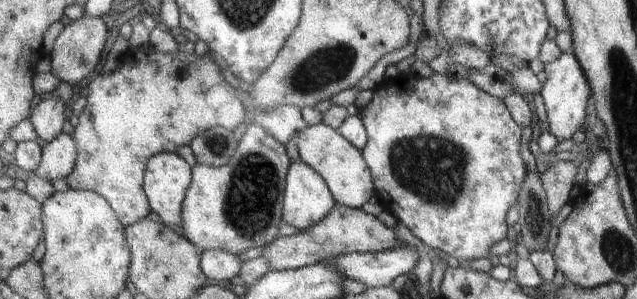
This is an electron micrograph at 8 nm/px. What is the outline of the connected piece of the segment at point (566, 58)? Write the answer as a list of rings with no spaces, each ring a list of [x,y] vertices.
[[[564,53],[554,62],[544,64],[542,99],[547,114],[549,132],[553,133],[559,141],[572,139],[573,135],[581,129],[587,115],[587,103],[591,99],[592,91],[581,63],[572,53]]]

